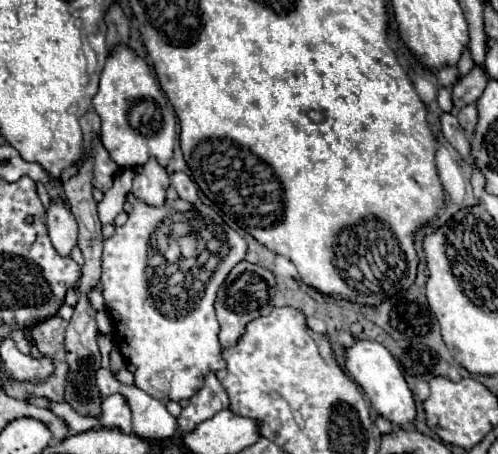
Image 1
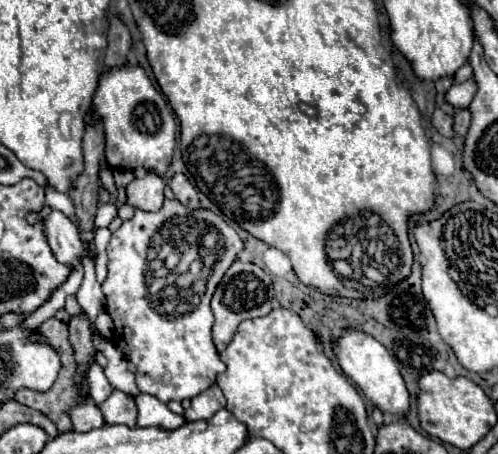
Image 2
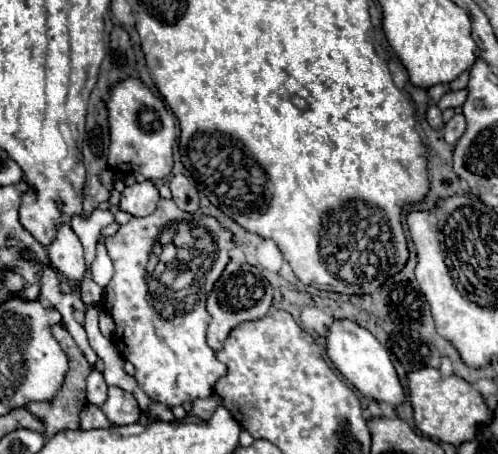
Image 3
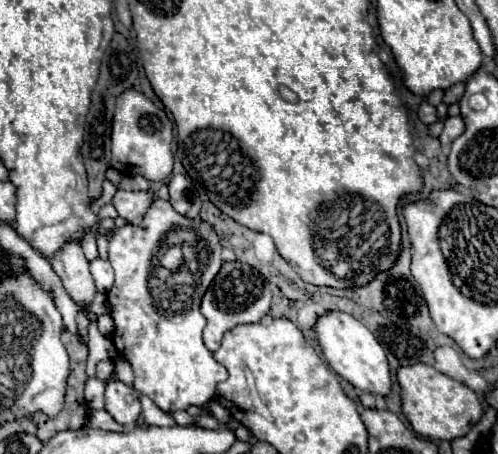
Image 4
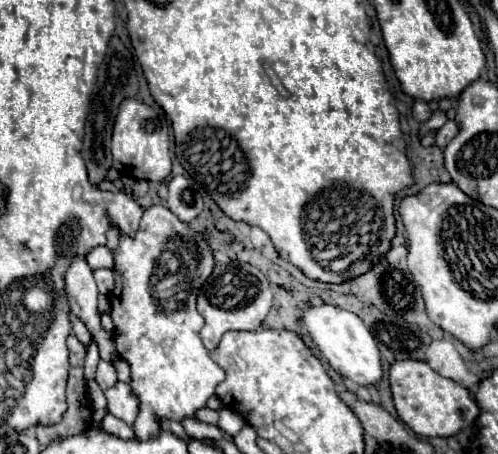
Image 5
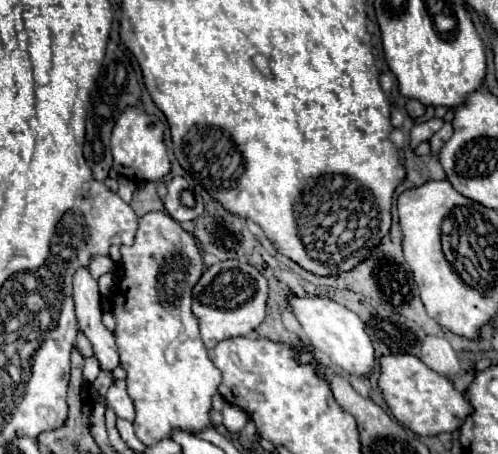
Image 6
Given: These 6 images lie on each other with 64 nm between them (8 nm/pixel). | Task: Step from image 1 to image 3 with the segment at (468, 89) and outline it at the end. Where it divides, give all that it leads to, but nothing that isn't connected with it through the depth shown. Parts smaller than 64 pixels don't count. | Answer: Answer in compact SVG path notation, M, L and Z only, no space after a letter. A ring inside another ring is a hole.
M466 90L446 92L446 94L442 96L442 100L438 102L438 108L440 108L440 110L446 110L446 108L450 108L450 106L458 108L458 106L462 106L462 104L464 104L464 100L466 100Z

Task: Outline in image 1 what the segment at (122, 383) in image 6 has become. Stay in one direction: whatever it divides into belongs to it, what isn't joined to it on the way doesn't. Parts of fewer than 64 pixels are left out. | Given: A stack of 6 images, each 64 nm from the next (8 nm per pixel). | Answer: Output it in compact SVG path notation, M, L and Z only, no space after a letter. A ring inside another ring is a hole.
M112 394L102 402L100 424L104 428L120 428L122 432L132 432L132 410L122 394Z

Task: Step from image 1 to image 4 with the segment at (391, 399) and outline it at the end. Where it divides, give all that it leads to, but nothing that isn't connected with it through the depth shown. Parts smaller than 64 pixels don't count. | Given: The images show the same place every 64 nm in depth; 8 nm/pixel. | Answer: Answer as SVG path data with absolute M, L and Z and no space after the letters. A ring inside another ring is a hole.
M330 310L316 318L314 332L322 348L322 354L334 372L338 372L342 378L346 378L352 386L360 388L362 392L372 392L380 396L386 396L390 392L390 370L386 354L378 340L372 336L372 332L360 320L346 312Z

